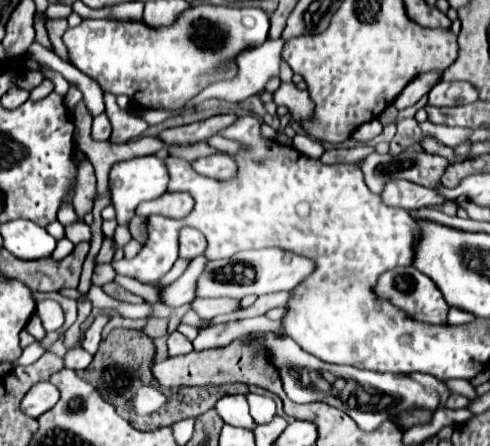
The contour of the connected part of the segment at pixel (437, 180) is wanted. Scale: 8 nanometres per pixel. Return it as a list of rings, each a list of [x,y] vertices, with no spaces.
[[[405,149],[399,155],[369,155],[361,169],[365,173],[365,183],[373,193],[381,193],[385,183],[393,179],[407,179],[423,187],[441,187],[441,175],[445,173],[449,161],[437,155],[429,155],[421,149]]]

